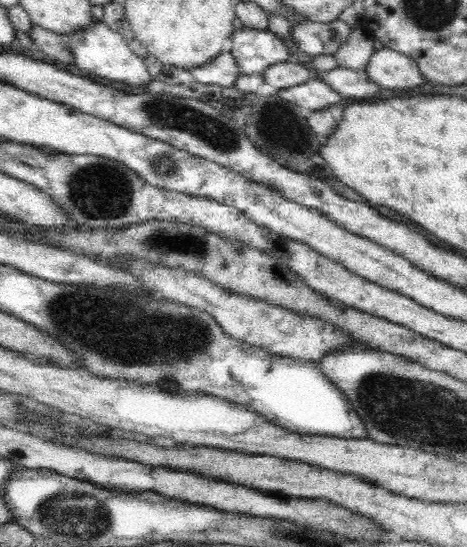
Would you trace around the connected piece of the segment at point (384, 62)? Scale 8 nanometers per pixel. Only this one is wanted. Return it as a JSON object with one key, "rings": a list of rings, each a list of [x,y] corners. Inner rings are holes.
{"rings":[[[379,49],[371,55],[365,73],[373,83],[377,83],[381,89],[387,91],[409,91],[413,87],[419,87],[423,83],[429,83],[421,71],[415,59],[393,51],[393,49]]]}

